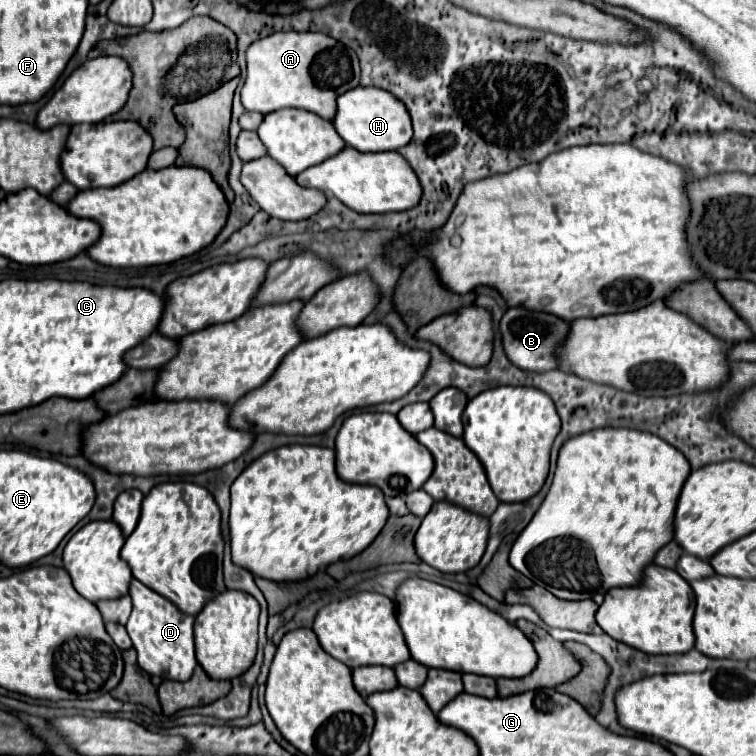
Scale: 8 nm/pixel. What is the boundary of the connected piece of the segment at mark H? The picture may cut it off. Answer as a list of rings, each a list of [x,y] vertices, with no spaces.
[[[357,86],[337,98],[337,114],[333,118],[337,134],[345,140],[347,146],[353,146],[361,152],[385,152],[397,150],[409,144],[413,130],[407,108],[401,100],[381,88],[363,88]]]

